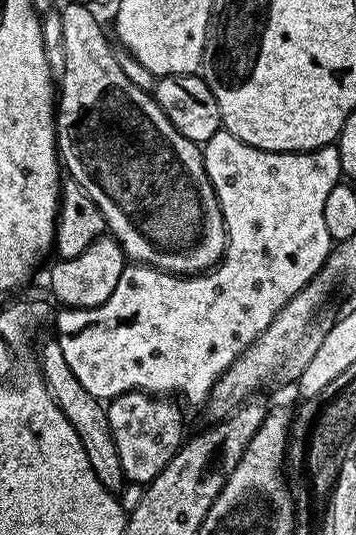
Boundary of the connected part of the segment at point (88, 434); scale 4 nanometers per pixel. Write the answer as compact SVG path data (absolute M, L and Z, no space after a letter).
M59 340L48 341L40 349L40 373L45 385L48 386L52 398L70 419L78 439L82 443L82 451L86 451L86 459L90 459L90 467L94 467L94 475L98 475L98 483L102 483L107 489L120 491L126 485L126 478L122 471L122 459L118 459L118 447L114 447L114 435L110 431L110 419L105 402L100 401L78 379L74 379L74 371L66 363L64 346Z

